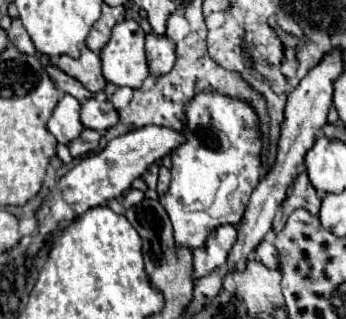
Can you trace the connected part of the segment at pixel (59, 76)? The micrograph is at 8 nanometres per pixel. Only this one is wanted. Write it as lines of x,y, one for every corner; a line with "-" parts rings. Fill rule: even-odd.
46,64
44,70
46,70
46,74
52,78
52,82
54,82
62,92
66,92
66,94
70,94
70,96
74,96
74,98
78,98
78,100
82,100
82,98
88,100
88,98
94,96
94,94
90,94
78,80
70,78
70,76
64,74
62,70
58,70
58,66

